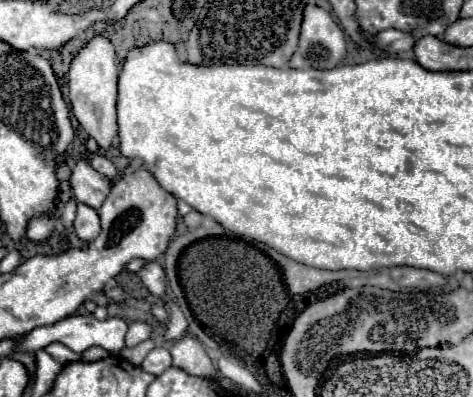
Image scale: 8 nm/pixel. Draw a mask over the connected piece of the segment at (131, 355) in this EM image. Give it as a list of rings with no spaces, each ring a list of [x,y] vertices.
[[[144,340],[144,342],[140,342],[140,344],[134,346],[134,348],[124,348],[120,354],[122,354],[128,362],[132,362],[134,366],[140,366],[142,360],[146,358],[146,354],[148,354],[152,348],[154,348],[154,342],[152,342],[152,340]]]

